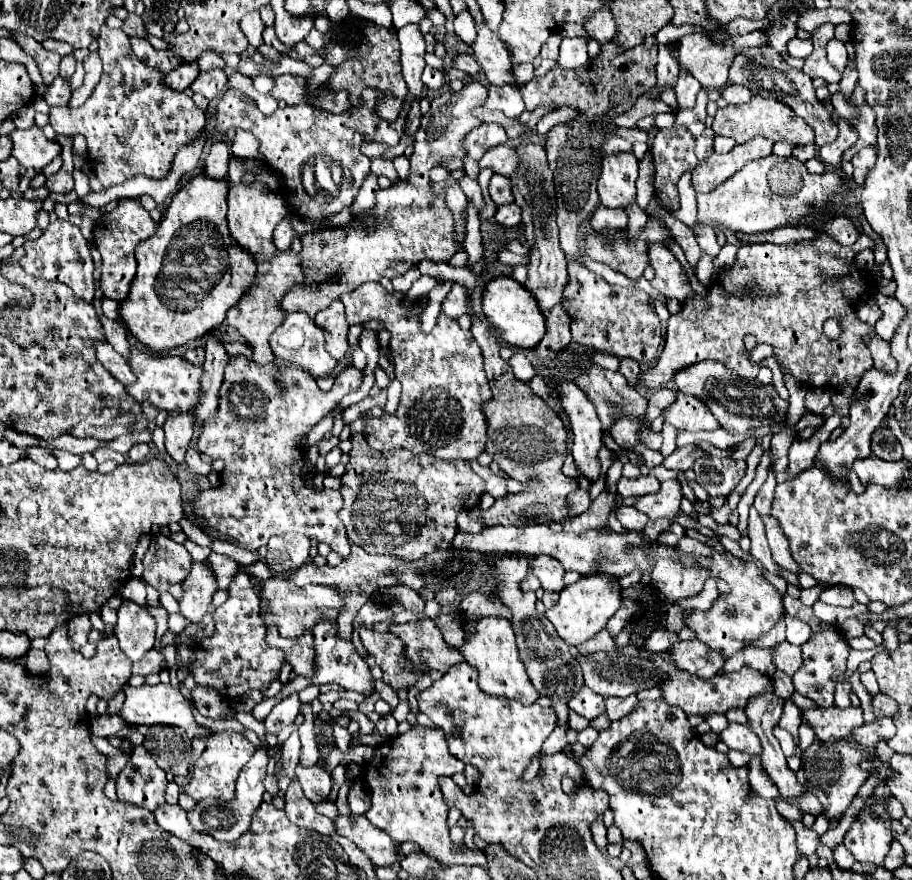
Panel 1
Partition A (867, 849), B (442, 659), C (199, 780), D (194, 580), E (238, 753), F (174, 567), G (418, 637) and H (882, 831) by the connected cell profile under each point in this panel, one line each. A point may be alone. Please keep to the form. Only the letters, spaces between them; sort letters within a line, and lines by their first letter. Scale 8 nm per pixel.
A H
B G
C E
D
F

